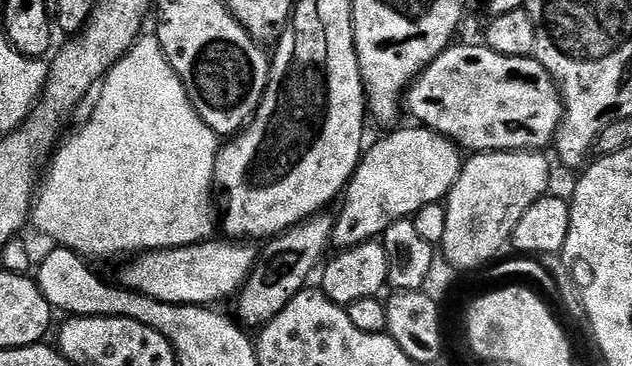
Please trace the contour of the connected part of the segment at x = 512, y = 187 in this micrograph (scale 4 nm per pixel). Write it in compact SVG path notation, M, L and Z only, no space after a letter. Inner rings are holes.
M538 151L534 152L481 152L470 157L472 160L459 169L457 182L445 197L451 238L465 238L467 222L465 214L473 204L473 244L442 244L441 254L449 254L448 263L457 262L457 270L475 270L475 262L483 263L487 256L491 261L498 252L508 247L521 214L533 206L535 200L548 195L547 183L551 180L551 164ZM505 218L505 226L499 226Z

